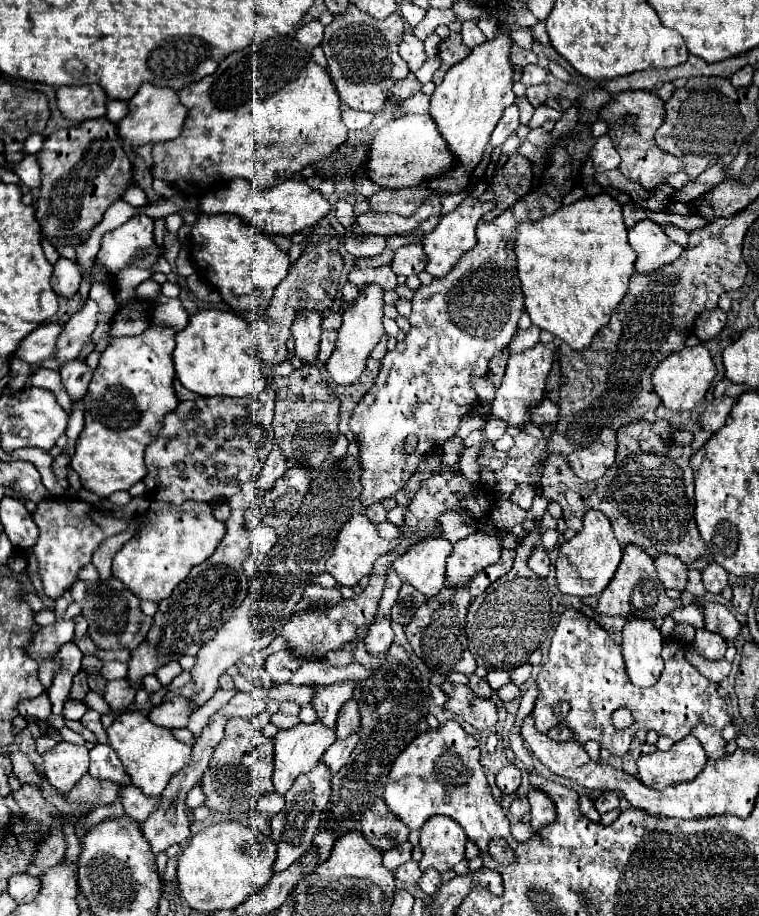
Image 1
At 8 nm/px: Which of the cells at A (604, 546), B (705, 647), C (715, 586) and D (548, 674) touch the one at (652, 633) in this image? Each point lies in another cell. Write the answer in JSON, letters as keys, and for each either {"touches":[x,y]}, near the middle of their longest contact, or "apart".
{"A":"apart","B":"apart","C":"apart","D":{"touches":[626,672]}}

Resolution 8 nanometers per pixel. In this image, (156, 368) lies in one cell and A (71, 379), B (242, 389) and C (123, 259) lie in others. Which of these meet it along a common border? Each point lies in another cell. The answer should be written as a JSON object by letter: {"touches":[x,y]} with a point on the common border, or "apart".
{"A":{"touches":[88,386]},"B":{"touches":[172,357]},"C":"apart"}

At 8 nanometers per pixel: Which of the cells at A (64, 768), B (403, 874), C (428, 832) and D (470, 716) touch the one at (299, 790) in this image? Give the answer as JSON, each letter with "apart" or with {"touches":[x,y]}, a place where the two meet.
{"A":"apart","B":"apart","C":"apart","D":"apart"}

